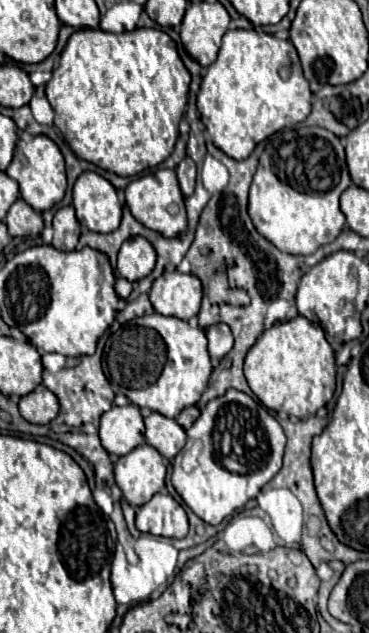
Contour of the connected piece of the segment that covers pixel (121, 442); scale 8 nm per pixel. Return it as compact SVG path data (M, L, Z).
M134 404L112 406L100 418L100 442L108 454L126 456L144 444L144 420Z

